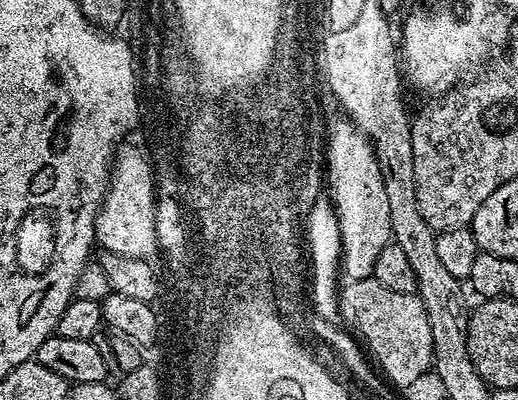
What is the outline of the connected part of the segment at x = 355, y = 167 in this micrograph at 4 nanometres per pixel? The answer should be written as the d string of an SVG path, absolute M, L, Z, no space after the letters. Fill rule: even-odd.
M348 119L341 121L333 128L333 133L328 133L329 152L327 148L327 161L334 176L334 185L338 191L337 218L338 228L341 231L341 255L343 257L343 272L349 280L368 280L373 275L375 258L379 258L379 250L390 243L389 211L387 210L387 190L383 190L383 174L379 170L379 162L373 153L373 146L356 131Z

